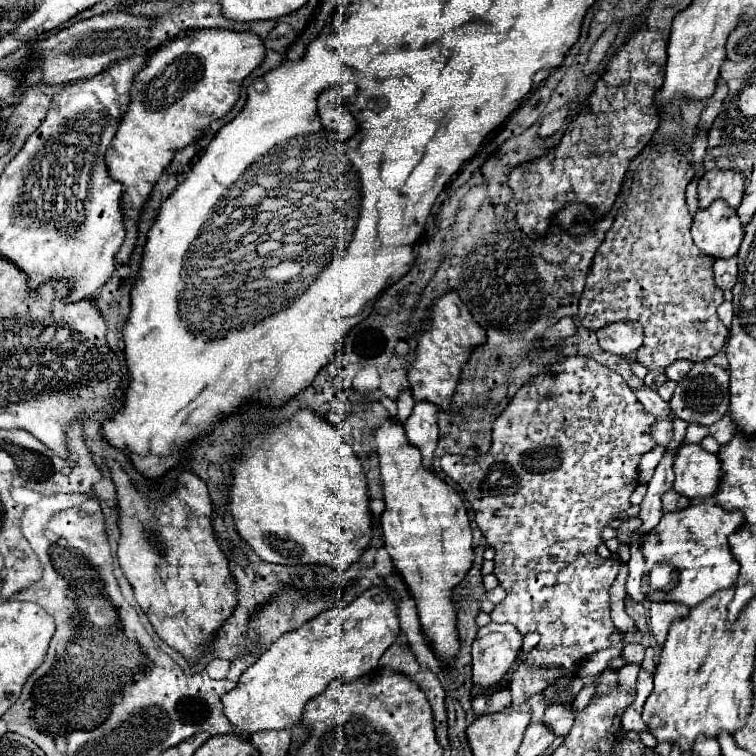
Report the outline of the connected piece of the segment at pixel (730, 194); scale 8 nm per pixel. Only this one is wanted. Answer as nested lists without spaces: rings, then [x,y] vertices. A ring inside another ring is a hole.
[[[713,169],[707,171],[701,179],[699,179],[699,207],[709,207],[713,201],[723,199],[727,205],[731,205],[733,209],[739,207],[741,197],[745,191],[745,179],[741,177],[739,171],[723,171],[723,169]]]

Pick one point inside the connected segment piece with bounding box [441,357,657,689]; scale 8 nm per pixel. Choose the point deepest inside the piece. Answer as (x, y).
(564, 458)

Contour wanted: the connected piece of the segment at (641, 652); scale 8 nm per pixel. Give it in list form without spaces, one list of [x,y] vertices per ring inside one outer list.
[[[627,644],[622,655],[628,664],[641,664],[645,656],[645,648],[641,644]]]

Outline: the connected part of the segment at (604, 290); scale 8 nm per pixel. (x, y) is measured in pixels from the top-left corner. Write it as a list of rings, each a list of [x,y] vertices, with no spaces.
[[[671,143],[667,145],[655,145],[645,157],[643,161],[639,163],[637,167],[637,173],[633,177],[633,185],[631,185],[631,191],[623,203],[623,207],[619,209],[611,229],[607,231],[605,235],[605,241],[601,243],[601,247],[597,249],[595,257],[593,257],[593,265],[591,265],[591,273],[587,275],[587,283],[585,283],[585,291],[581,295],[581,301],[579,301],[579,323],[583,323],[583,327],[587,329],[601,329],[603,325],[609,325],[609,323],[617,323],[617,321],[639,321],[643,325],[643,331],[645,331],[645,343],[643,347],[637,351],[637,361],[641,365],[645,365],[649,371],[651,369],[661,369],[661,367],[667,367],[671,365],[673,361],[677,359],[689,359],[689,361],[705,361],[713,355],[717,355],[721,351],[721,347],[725,345],[725,337],[727,337],[727,327],[719,321],[717,317],[717,307],[723,303],[723,291],[713,283],[713,259],[703,255],[695,243],[691,241],[691,221],[693,217],[689,215],[687,211],[687,203],[685,203],[685,187],[689,185],[689,181],[693,179],[695,175],[695,169],[693,165],[685,159],[685,157],[679,157],[675,155],[675,147]]]

